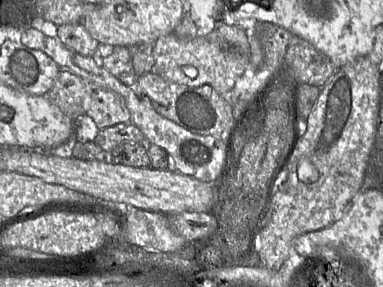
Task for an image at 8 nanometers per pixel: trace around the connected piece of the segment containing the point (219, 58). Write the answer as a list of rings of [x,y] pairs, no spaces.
[[[167,34],[154,42],[153,71],[174,83],[192,87],[210,85],[219,94],[228,95],[247,68],[248,58],[225,51],[206,37],[183,39]]]

